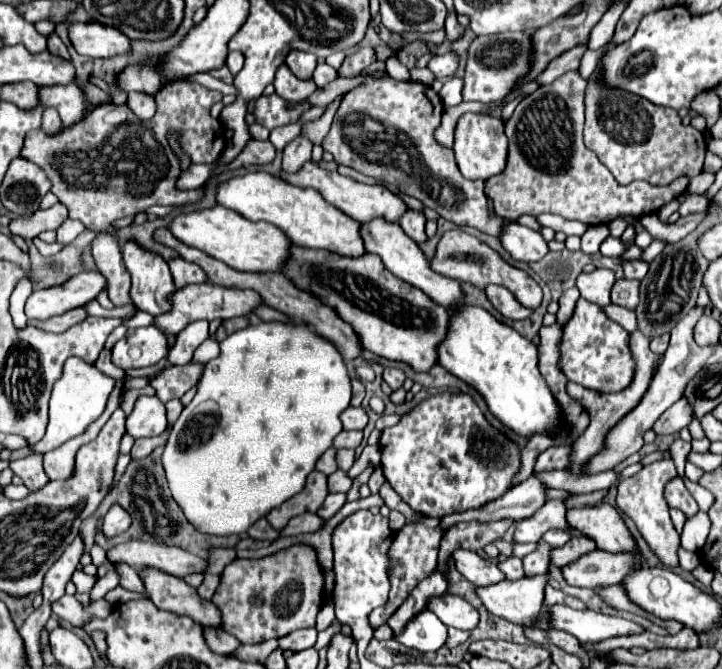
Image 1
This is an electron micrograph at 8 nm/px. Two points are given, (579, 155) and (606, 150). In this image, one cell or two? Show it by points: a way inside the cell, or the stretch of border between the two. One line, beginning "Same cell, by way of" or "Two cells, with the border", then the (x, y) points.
Two cells, with the border (585, 99), (584, 145), (598, 156), (600, 163), (610, 170), (610, 173), (612, 173), (620, 185), (629, 185), (634, 181), (647, 181), (650, 183)

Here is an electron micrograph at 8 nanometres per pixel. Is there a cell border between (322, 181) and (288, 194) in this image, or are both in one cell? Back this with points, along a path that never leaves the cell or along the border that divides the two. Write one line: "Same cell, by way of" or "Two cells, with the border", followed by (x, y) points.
Two cells, with the border (281, 178), (292, 185), (296, 185), (296, 187), (315, 189), (330, 205), (340, 209), (342, 213), (352, 217), (353, 220), (359, 221), (361, 224)

